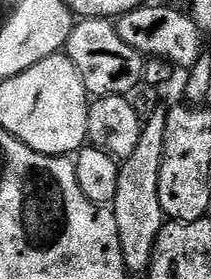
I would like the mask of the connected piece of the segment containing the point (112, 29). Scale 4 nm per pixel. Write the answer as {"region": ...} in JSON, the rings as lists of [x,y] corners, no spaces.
{"region":[[[83,18],[75,21],[74,30],[66,41],[64,53],[72,60],[72,64],[76,64],[76,72],[80,72],[84,80],[87,95],[121,94],[125,96],[142,81],[143,55],[128,48],[128,44],[120,40],[118,27],[111,19]]]}

